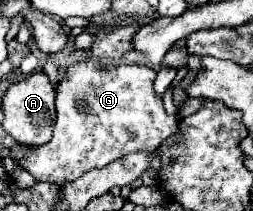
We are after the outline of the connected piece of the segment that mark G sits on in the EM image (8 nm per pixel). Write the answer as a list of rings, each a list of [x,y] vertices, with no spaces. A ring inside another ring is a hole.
[[[79,61],[69,65],[63,81],[57,87],[57,121],[53,125],[53,137],[49,143],[37,147],[33,153],[21,159],[21,167],[29,171],[37,181],[49,183],[69,183],[81,177],[91,169],[103,169],[115,159],[123,155],[143,151],[155,151],[167,137],[175,135],[179,129],[179,119],[169,117],[163,109],[163,101],[157,97],[153,89],[155,71],[145,65],[113,65],[101,67],[99,61]]]

